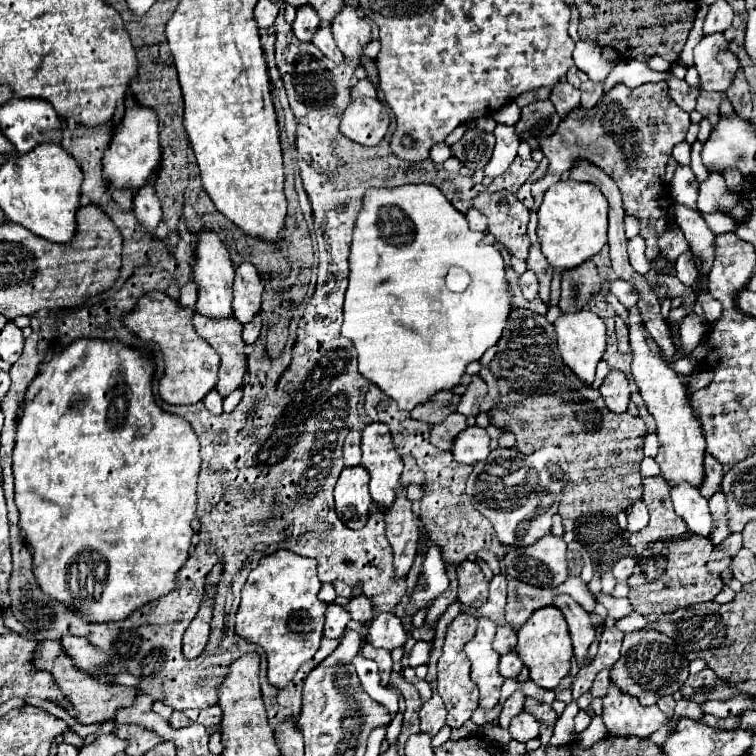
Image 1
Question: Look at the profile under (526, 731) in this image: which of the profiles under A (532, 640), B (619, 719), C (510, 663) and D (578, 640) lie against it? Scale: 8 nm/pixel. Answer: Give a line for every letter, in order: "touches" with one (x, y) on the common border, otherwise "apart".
A: apart
B: apart
C: apart
D: apart

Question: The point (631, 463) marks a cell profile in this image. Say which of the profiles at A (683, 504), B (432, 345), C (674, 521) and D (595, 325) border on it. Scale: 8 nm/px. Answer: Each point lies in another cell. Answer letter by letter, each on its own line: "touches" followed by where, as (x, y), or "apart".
A: apart
B: touches (504, 326)
C: touches (642, 488)
D: touches (564, 362)

